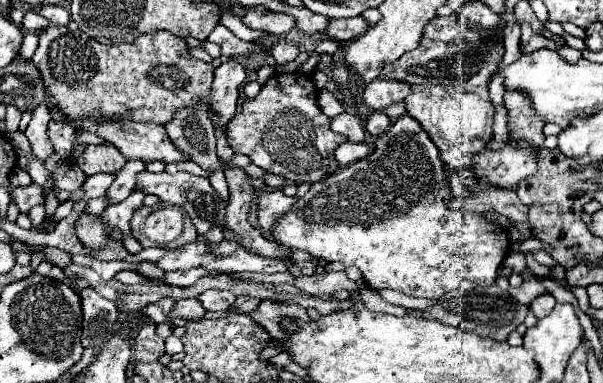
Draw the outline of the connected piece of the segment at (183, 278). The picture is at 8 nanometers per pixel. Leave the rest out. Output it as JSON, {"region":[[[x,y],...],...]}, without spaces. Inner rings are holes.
{"region":[[[197,266],[197,268],[191,268],[191,270],[167,272],[163,280],[151,280],[151,282],[165,282],[165,284],[173,284],[173,286],[191,286],[203,276],[219,276],[219,274],[221,272],[209,272],[209,270],[203,270],[201,266]]]}

